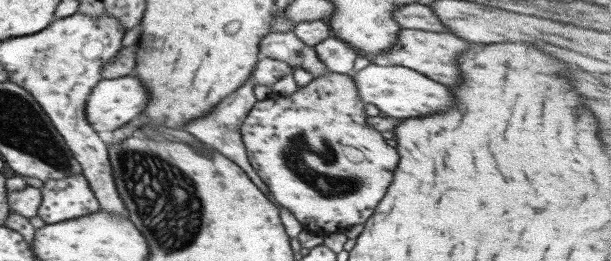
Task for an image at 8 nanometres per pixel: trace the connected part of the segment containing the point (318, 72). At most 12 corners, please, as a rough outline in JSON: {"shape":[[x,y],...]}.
{"shape":[[292,30],[267,33],[258,60],[282,60],[314,78],[330,72]]}

